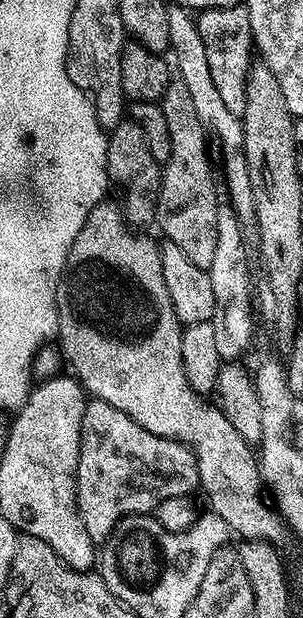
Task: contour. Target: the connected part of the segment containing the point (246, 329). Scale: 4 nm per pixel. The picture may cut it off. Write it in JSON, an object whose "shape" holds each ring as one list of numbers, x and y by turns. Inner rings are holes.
{"shape":[[228,203,219,204,216,219,216,252,208,272,216,299,212,331,216,334,216,348,226,363,242,359,254,341,256,303,252,298,252,289,250,293,250,267,246,263,246,247,242,243,242,232,244,231,238,216,234,214,234,208]]}

